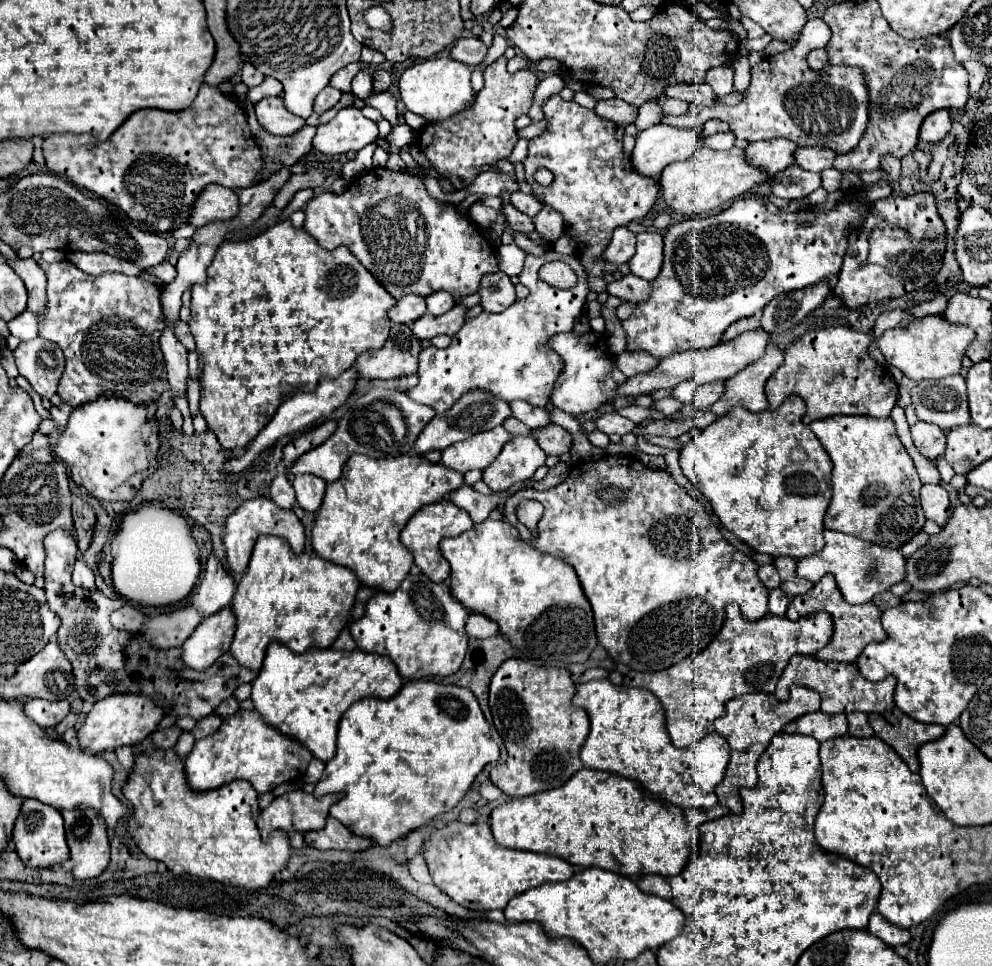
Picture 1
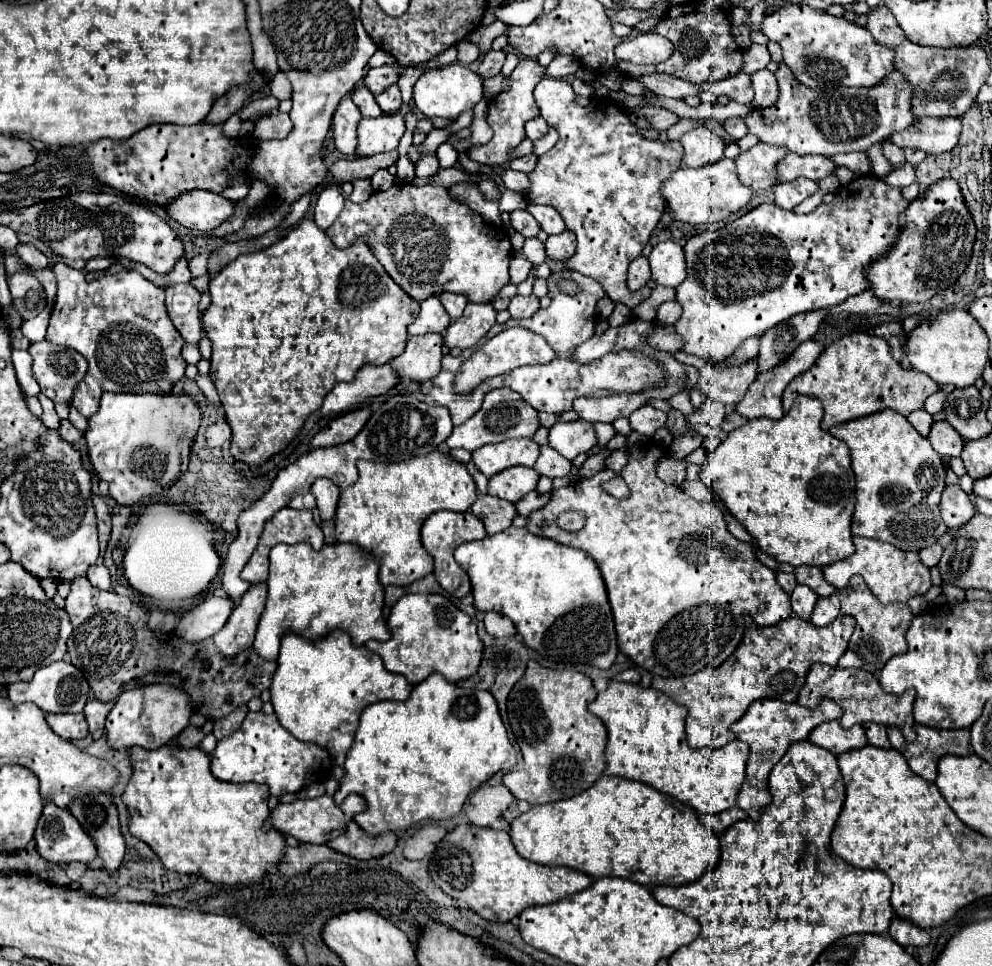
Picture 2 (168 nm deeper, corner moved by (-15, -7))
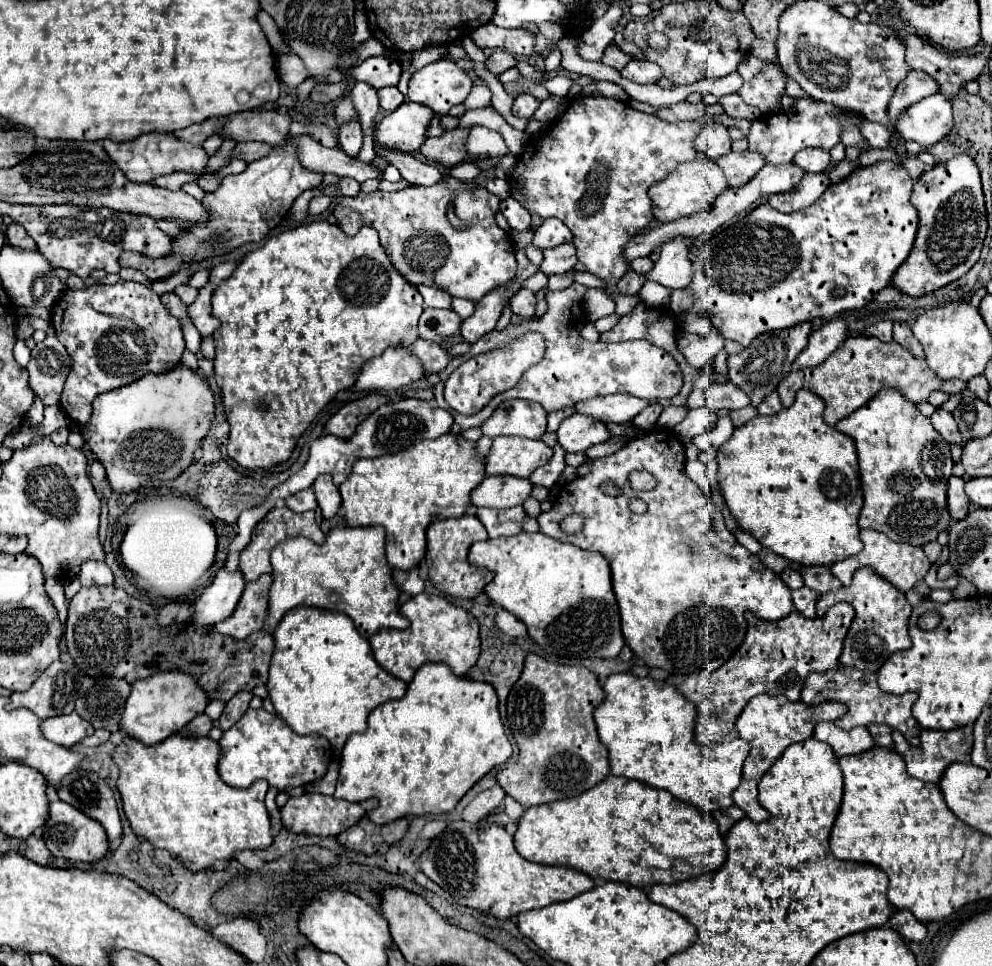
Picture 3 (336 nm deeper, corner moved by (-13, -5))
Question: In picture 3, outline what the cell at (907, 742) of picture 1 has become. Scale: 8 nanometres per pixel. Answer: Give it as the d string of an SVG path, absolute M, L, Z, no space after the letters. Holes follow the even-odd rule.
M959 727L959 729L951 729L951 731L927 731L923 729L921 735L921 745L913 747L905 741L903 733L893 731L893 741L895 741L895 751L905 759L907 763L907 771L925 781L925 783L939 783L941 775L945 773L945 769L951 763L971 763L971 745L973 745L973 727Z

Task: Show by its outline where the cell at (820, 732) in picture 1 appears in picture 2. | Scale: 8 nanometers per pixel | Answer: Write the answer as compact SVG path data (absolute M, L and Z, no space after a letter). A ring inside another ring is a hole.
M825 721L825 723L817 725L809 733L809 741L833 751L833 755L867 745L867 737L865 737L865 731L861 725L855 725L851 729L843 729L839 725L839 721Z

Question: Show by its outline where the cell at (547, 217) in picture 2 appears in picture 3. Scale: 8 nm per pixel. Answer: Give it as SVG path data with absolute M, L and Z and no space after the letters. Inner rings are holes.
M545 219L543 225L535 231L531 241L531 245L541 251L563 245L563 243L573 243L573 233L557 219Z

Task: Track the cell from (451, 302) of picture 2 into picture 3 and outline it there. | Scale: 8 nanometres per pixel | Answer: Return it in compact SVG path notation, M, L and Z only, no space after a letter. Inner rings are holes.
M419 285L417 287L421 297L425 299L425 307L437 307L437 309L443 309L443 307L451 307L451 295L435 289L435 287L425 287L425 285Z

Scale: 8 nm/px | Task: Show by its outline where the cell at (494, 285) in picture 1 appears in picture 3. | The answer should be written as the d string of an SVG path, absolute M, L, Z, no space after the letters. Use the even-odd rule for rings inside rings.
M521 289L511 299L513 313L521 315L523 319L531 319L535 315L535 307L537 307L537 299L535 299L535 293L529 289Z

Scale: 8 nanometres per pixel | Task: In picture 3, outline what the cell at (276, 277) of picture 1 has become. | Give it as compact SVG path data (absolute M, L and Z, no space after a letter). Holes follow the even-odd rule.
M313 221L295 229L287 229L279 235L273 235L267 239L267 243L251 253L247 253L229 279L225 279L215 295L213 295L213 315L221 321L221 327L213 333L215 339L215 375L221 377L221 391L223 391L223 405L225 405L225 417L231 427L227 451L231 459L235 459L245 469L271 469L279 463L285 463L303 431L313 423L313 419L319 415L319 411L343 389L353 387L357 381L357 375L361 367L373 359L383 355L383 351L391 345L399 343L411 343L419 339L417 321L423 313L423 297L419 295L417 287L413 287L397 269L393 269L393 263L389 261L385 249L379 243L377 231L371 227L363 227L355 237L345 235L337 225L331 225L327 221Z

